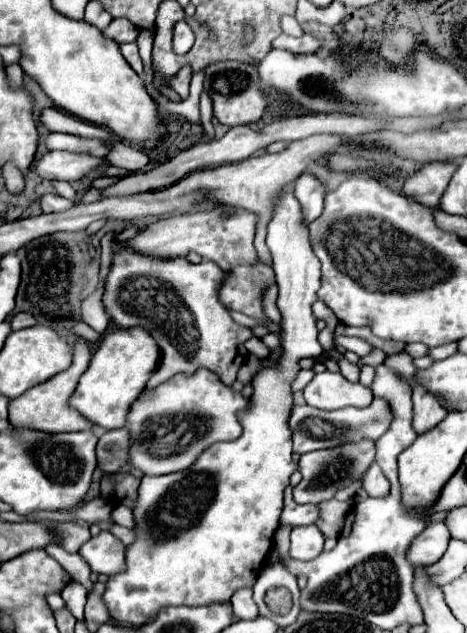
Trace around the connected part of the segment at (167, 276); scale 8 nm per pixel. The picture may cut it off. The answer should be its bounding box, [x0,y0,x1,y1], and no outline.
[103,249,253,389]

